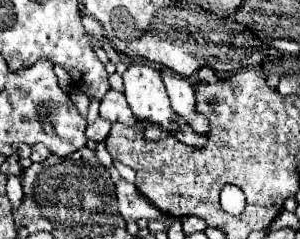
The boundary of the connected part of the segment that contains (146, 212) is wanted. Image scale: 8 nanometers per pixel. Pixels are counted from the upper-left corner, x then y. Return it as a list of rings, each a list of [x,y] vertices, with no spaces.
[[[119,178],[117,182],[117,202],[119,212],[125,220],[133,222],[137,222],[139,218],[157,218],[161,222],[165,220],[165,216],[159,210],[155,210],[155,206],[151,206],[151,202],[147,202],[147,198],[139,194],[139,190],[135,190],[135,186],[123,178]]]

